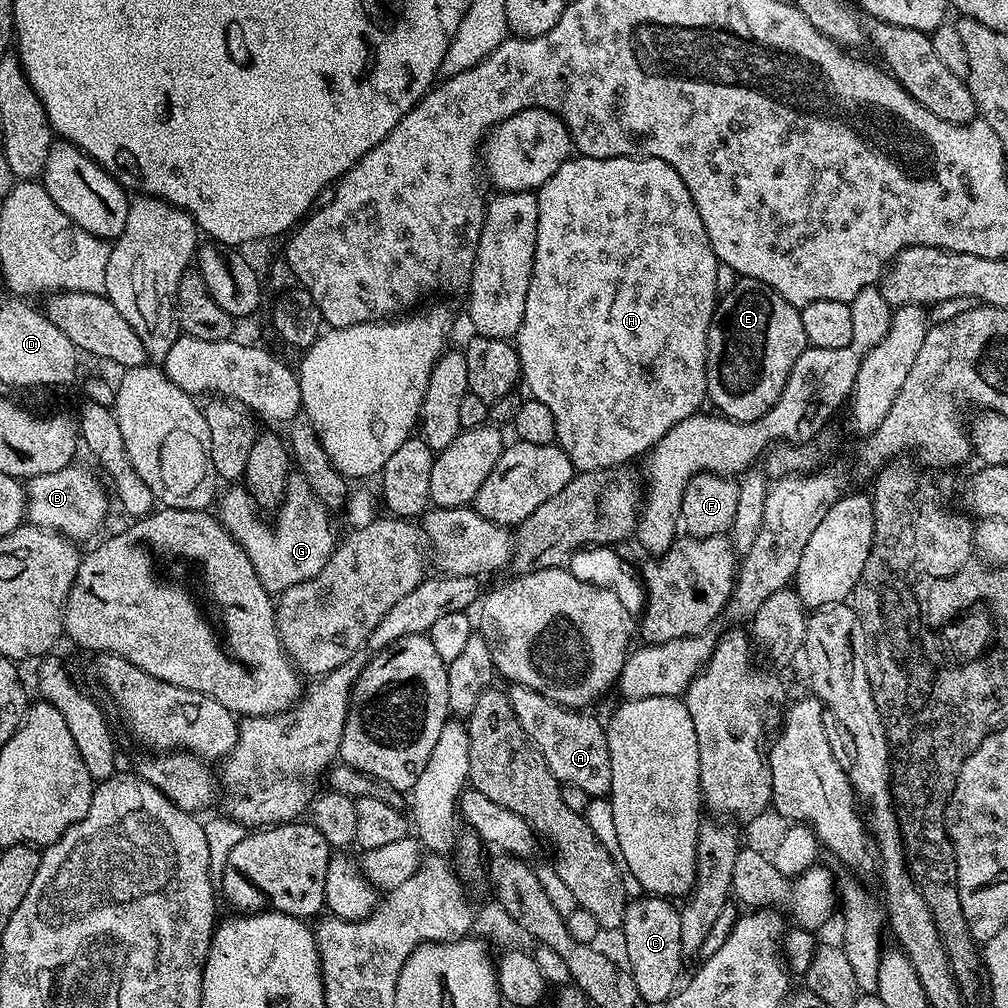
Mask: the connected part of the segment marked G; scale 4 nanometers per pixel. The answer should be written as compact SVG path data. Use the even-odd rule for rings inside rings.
M296 470L289 475L288 487L284 490L284 499L275 513L276 525L271 528L260 521L261 513L252 503L252 496L243 486L232 486L224 497L221 495L218 519L224 528L242 546L250 558L262 586L269 594L279 594L298 582L314 578L326 567L332 552L336 549L338 535L332 529L329 509L314 494L310 482Z

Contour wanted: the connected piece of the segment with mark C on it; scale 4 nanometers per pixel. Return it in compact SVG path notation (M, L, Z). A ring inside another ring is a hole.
M640 894L637 900L636 897L629 899L622 925L623 932L624 952L628 955L626 968L632 973L634 986L638 986L638 994L642 994L642 998L650 1006L663 1005L681 983L680 960L685 959L685 954L680 908L663 896Z

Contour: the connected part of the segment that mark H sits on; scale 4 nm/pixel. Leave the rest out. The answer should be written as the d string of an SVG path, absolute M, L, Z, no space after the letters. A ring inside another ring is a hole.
M577 155L564 161L558 170L554 170L552 177L536 192L538 202L538 238L534 246L534 266L530 274L530 290L526 290L526 310L524 311L524 324L518 329L514 337L516 352L520 355L520 375L523 383L528 383L531 399L550 406L550 414L554 414L554 426L556 427L556 443L567 454L576 472L589 472L590 470L602 470L603 468L619 468L627 465L628 460L635 456L643 457L655 444L678 422L697 415L701 411L700 403L705 403L708 394L708 327L716 311L718 293L718 263L714 250L710 246L710 238L706 234L706 226L702 226L702 218L698 214L698 206L694 206L694 198L690 198L690 190L686 190L686 182L666 162L662 162L653 156L637 158L634 156L619 156L618 158L590 158Z

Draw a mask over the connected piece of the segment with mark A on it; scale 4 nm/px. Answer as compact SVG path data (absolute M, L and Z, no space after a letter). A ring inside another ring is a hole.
M521 684L507 689L508 701L518 718L518 726L528 735L528 740L542 754L546 766L561 785L569 784L586 790L589 798L604 798L611 793L610 750L606 742L606 728L583 711L563 708L542 694Z

